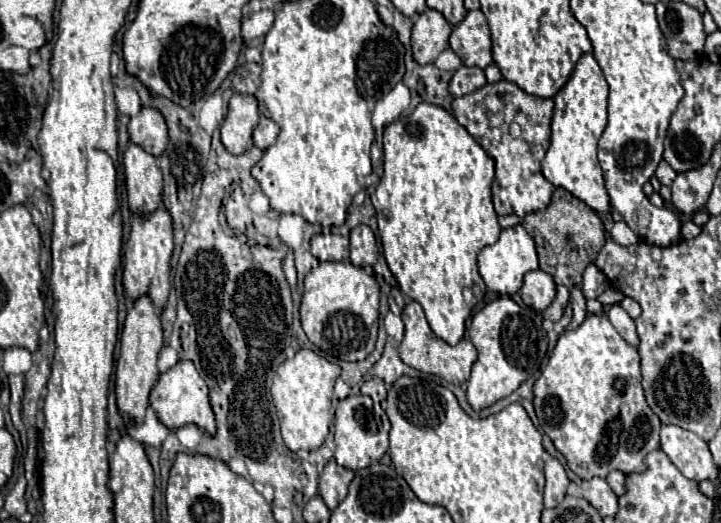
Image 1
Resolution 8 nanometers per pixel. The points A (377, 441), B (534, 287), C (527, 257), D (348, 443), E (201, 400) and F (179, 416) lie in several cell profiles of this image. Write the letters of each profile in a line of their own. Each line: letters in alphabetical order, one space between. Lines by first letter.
A D
B
C
E F

